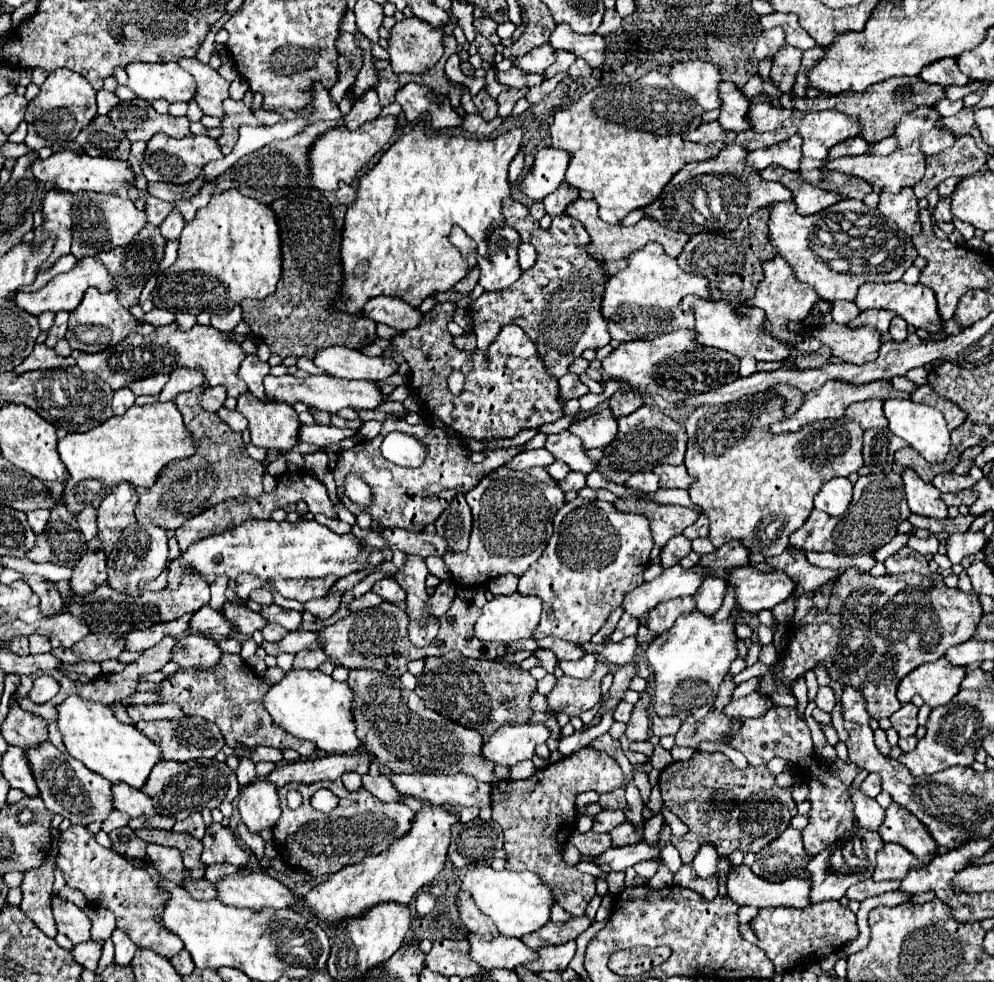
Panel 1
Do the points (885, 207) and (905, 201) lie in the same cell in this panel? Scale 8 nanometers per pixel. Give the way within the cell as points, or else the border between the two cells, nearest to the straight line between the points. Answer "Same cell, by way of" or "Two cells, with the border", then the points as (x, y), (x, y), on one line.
Same cell, by way of (889, 208)

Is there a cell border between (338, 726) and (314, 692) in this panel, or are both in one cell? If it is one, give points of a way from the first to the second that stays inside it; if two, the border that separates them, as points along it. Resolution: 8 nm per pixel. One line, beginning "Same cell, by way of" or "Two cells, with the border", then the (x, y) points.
Same cell, by way of (323, 709)

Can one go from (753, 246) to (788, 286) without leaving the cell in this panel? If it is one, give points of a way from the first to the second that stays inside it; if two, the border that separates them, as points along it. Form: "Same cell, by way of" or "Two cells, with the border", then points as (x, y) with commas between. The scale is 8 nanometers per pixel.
Two cells, with the border (742, 303), (749, 300), (755, 294), (757, 285), (761, 282), (764, 275), (762, 264), (777, 256)

